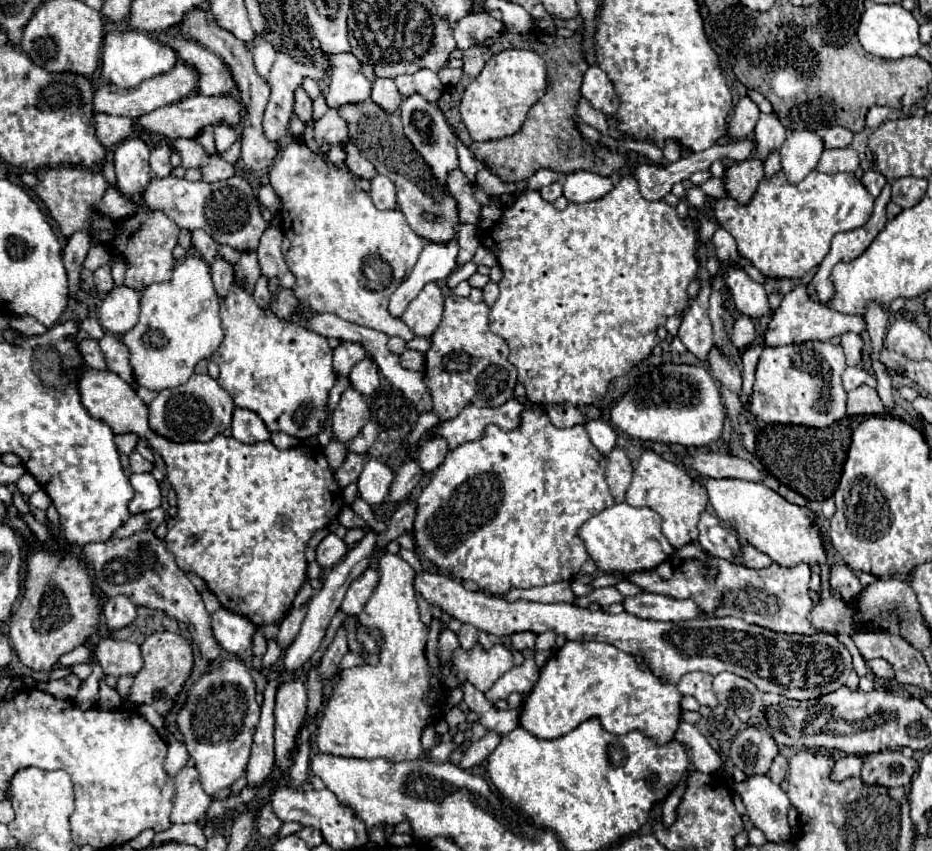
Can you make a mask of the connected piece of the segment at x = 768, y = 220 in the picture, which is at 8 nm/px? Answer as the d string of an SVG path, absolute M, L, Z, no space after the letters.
M777 171L769 179L763 177L753 199L743 205L735 201L729 193L723 199L713 199L713 217L717 223L727 229L737 241L737 251L741 259L747 259L753 267L757 267L765 277L803 277L813 267L817 267L825 255L829 253L829 243L833 235L839 231L853 231L863 227L873 213L873 195L865 189L865 185L853 173L835 173L827 175L821 171L811 171L805 181L793 185L787 181L783 171Z

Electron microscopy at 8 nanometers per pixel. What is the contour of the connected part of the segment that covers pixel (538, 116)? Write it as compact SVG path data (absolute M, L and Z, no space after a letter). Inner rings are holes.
M533 31L529 35L517 35L517 47L519 49L533 49L543 55L547 61L547 73L549 73L549 89L545 95L531 107L527 113L527 119L523 127L513 133L511 137L503 137L499 141L487 141L477 143L469 137L467 127L463 125L459 117L459 97L461 95L443 95L437 105L447 117L449 125L455 129L457 137L463 141L467 149L473 151L477 161L481 161L493 175L497 175L505 183L519 183L529 179L535 171L547 167L557 173L575 173L579 169L591 171L603 177L613 175L619 167L623 167L625 159L613 151L601 151L595 153L595 149L581 137L581 133L575 127L575 107L579 101L579 87L583 79L583 71L589 67L581 55L581 33L575 33L573 37L553 37L553 35L541 35L539 31ZM563 69L563 73L559 71Z

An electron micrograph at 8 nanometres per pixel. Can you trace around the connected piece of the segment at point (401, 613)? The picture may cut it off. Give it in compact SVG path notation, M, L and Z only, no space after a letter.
M385 553L377 569L381 575L379 585L357 617L361 625L381 633L379 663L343 669L339 677L333 679L325 711L317 721L315 743L321 753L341 757L383 757L391 763L415 761L425 753L421 745L423 729L443 715L441 703L427 703L429 695L437 695L437 689L429 685L431 667L425 655L429 629L419 617L413 567L399 555Z

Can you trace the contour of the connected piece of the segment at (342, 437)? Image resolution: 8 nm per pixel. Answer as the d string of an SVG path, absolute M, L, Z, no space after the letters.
M349 387L341 395L341 401L331 415L333 437L341 443L351 441L355 435L359 435L359 431L363 429L367 419L369 419L367 403L363 401L361 393L357 393L353 387Z

